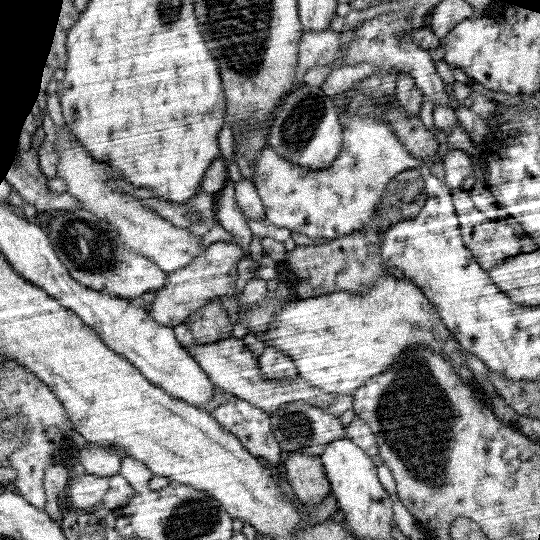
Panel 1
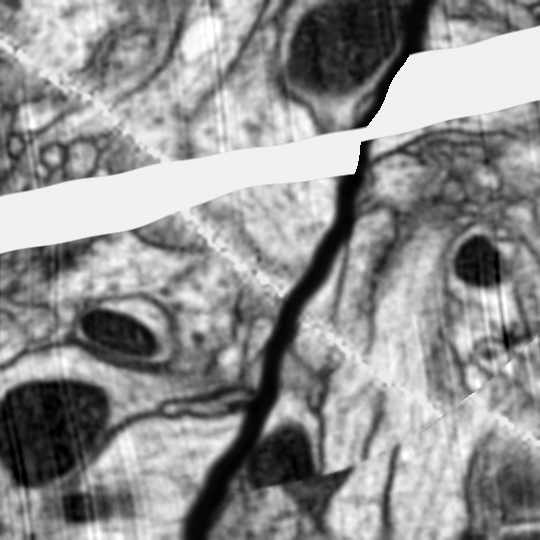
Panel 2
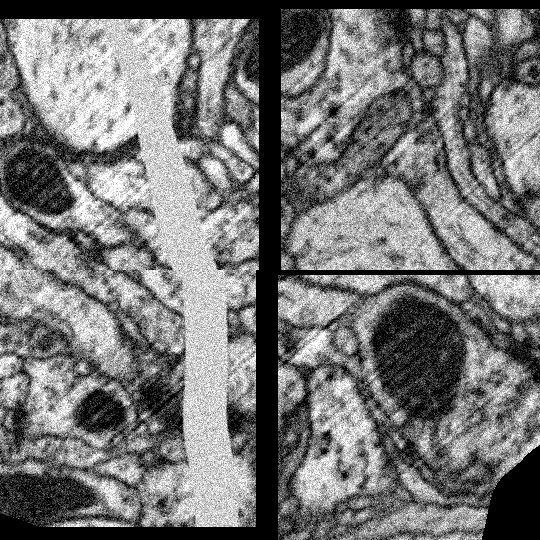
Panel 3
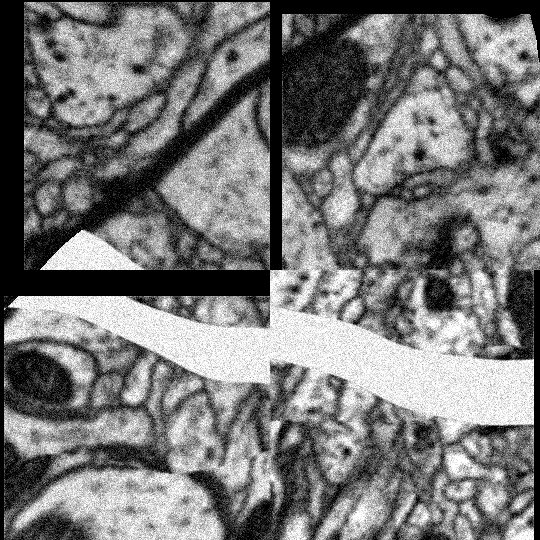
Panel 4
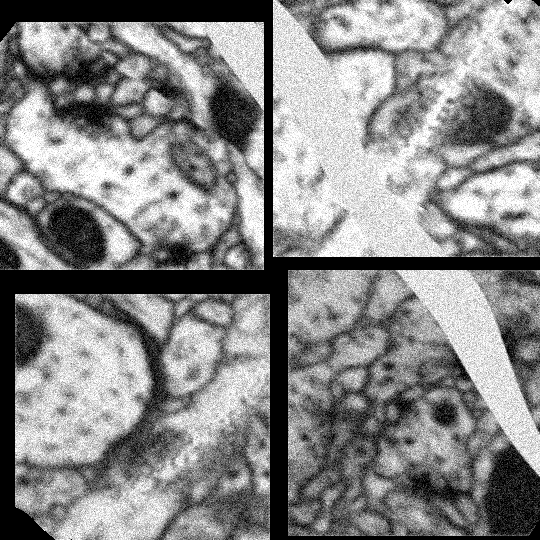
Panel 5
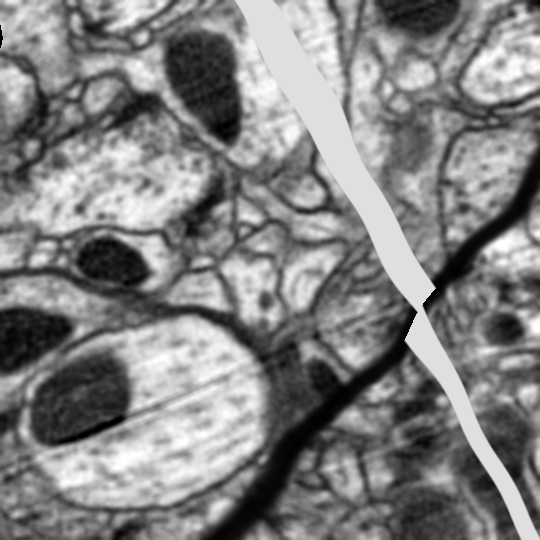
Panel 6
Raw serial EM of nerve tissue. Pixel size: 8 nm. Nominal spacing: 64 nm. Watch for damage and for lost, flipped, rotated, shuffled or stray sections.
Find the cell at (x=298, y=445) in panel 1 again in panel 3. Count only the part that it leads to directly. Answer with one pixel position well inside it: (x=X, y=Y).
(x=308, y=348)

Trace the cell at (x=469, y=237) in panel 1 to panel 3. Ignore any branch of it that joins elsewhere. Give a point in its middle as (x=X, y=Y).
(x=481, y=167)

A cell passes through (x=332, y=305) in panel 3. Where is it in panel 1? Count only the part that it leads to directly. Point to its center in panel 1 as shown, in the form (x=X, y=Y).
(x=231, y=369)

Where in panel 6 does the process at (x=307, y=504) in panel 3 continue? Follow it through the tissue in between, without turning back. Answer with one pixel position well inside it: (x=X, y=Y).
(x=515, y=58)

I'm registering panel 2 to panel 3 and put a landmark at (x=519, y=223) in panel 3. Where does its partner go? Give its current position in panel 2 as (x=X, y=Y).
(x=167, y=3)

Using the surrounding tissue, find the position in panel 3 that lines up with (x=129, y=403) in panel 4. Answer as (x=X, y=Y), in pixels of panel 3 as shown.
(x=226, y=131)

